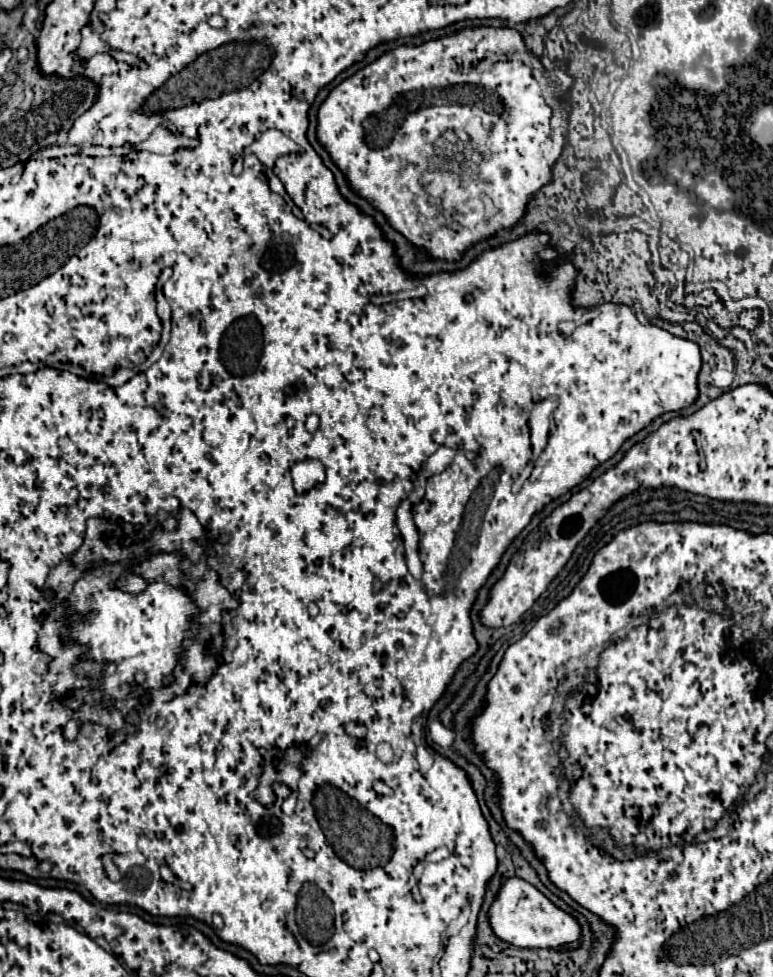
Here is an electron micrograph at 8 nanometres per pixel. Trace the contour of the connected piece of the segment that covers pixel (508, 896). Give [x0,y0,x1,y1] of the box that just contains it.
[488,878,580,948]

